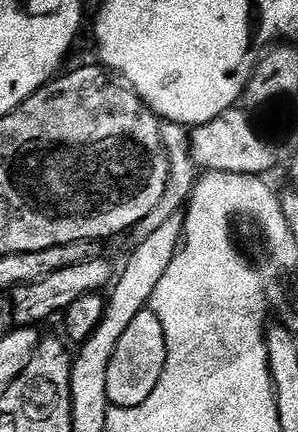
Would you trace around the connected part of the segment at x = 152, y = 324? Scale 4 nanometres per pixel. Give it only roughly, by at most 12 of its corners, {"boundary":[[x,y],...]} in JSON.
{"boundary":[[146,309],[130,321],[110,369],[113,407],[137,407],[166,365],[166,333]]}

